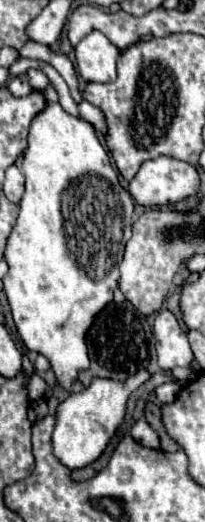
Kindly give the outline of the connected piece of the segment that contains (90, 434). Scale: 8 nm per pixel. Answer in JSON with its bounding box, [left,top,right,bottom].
[53,369,151,470]

